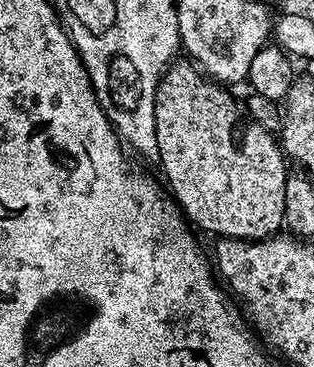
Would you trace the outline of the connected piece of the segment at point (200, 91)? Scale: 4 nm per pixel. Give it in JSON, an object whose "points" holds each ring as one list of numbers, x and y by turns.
{"points":[[173,60,164,70,154,99,156,157,164,168,171,196,197,230,217,233,217,238,236,237,247,243,279,234,284,224,286,179,290,172,289,166,284,166,286,158,279,140,273,130,252,121,223,84,209,79,191,60,180,60]]}

